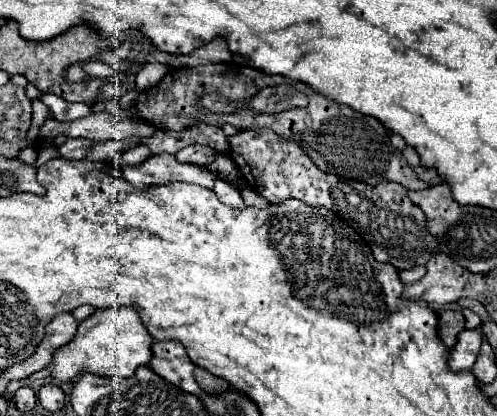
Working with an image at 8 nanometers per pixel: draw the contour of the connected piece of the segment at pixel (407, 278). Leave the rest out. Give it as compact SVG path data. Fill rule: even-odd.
M423 265L421 267L413 267L409 271L401 271L399 275L401 275L403 283L415 283L415 281L419 281L425 275L425 267Z

